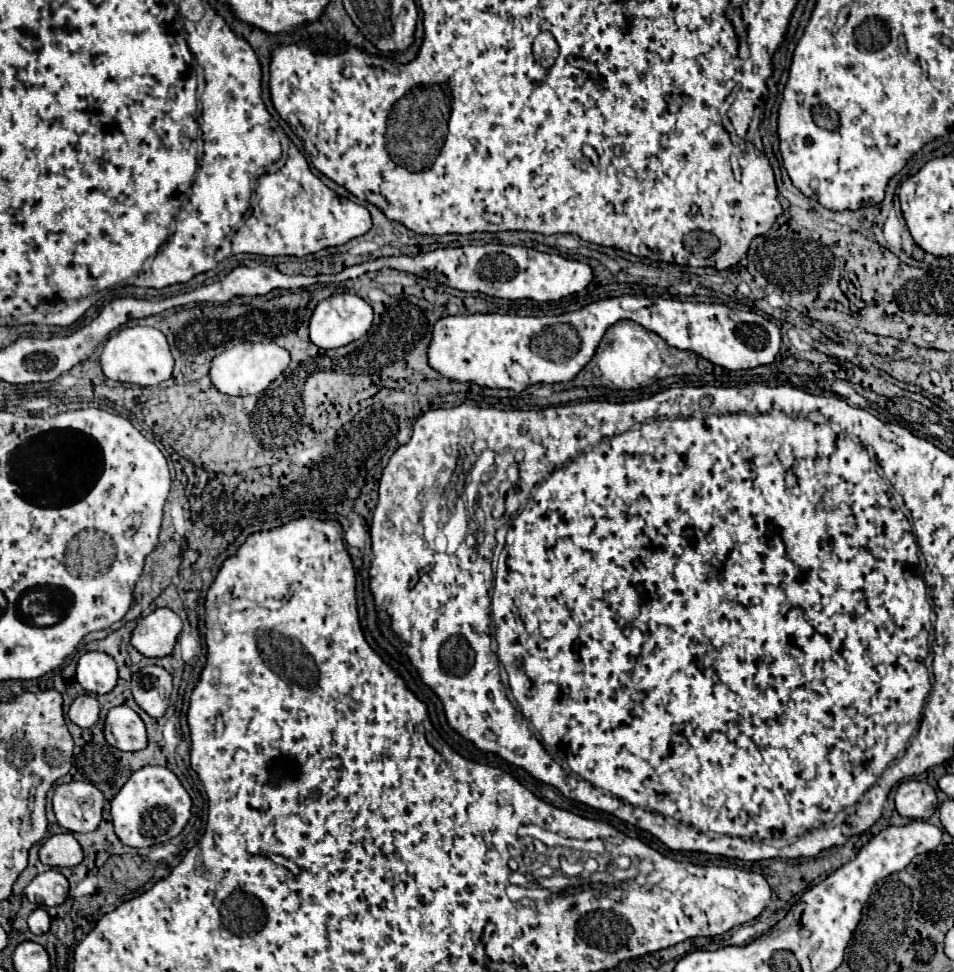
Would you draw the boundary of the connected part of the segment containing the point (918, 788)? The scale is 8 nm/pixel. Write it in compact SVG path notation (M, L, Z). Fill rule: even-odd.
M905 780L895 792L895 808L903 818L927 820L937 808L937 794L925 782Z

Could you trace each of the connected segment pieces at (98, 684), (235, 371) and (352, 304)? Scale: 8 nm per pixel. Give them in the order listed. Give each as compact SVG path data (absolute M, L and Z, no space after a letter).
M87 652L77 662L77 682L89 694L107 694L117 686L115 660L103 652Z
M243 342L237 344L219 356L215 356L211 364L211 382L213 386L229 396L249 396L249 394L259 394L263 392L279 374L285 372L289 366L291 356L285 348L273 344L273 342Z
M333 294L317 304L317 308L311 316L309 336L311 336L311 342L319 348L341 348L341 346L347 346L349 342L361 338L363 334L367 334L371 324L373 324L373 308L361 296Z

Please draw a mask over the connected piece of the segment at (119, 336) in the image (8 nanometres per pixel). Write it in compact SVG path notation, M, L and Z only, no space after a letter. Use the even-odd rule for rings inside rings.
M127 326L107 340L101 352L101 366L103 374L109 380L129 382L135 386L153 386L171 378L173 356L167 338L161 330L149 326Z

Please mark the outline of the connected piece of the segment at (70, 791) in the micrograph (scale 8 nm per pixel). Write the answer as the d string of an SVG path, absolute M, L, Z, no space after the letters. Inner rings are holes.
M69 782L55 788L57 822L71 832L93 832L101 822L105 798L91 782Z

